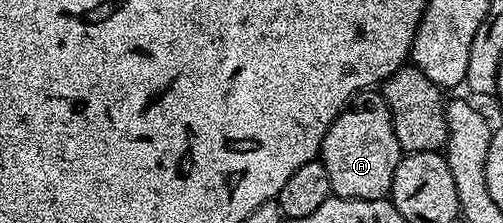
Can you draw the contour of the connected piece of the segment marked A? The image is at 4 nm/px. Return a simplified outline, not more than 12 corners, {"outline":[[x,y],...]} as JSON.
{"outline":[[377,89],[322,141],[336,198],[386,198],[404,151]]}

